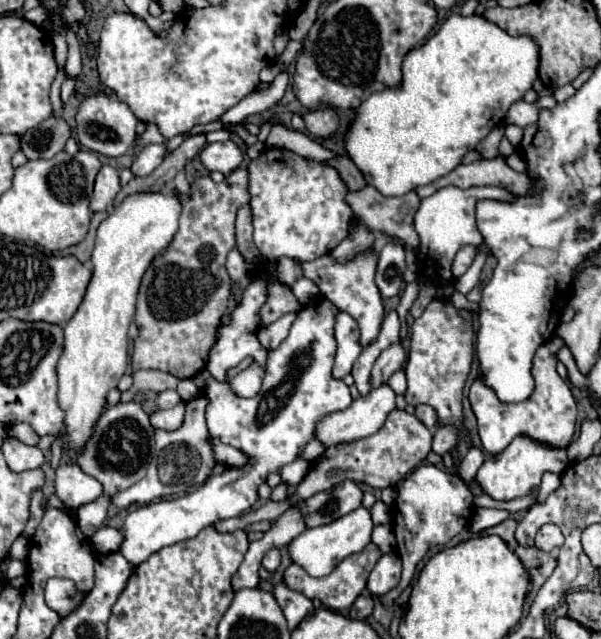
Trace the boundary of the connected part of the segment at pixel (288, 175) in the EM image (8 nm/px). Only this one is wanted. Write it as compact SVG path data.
M264 149L260 157L252 159L248 165L250 171L250 207L254 215L254 245L258 247L260 255L268 261L280 259L280 257L292 257L310 261L318 255L330 253L340 241L348 235L348 223L352 221L354 213L350 211L348 203L344 201L348 189L342 183L336 169L302 159L300 155L294 155L288 149Z

